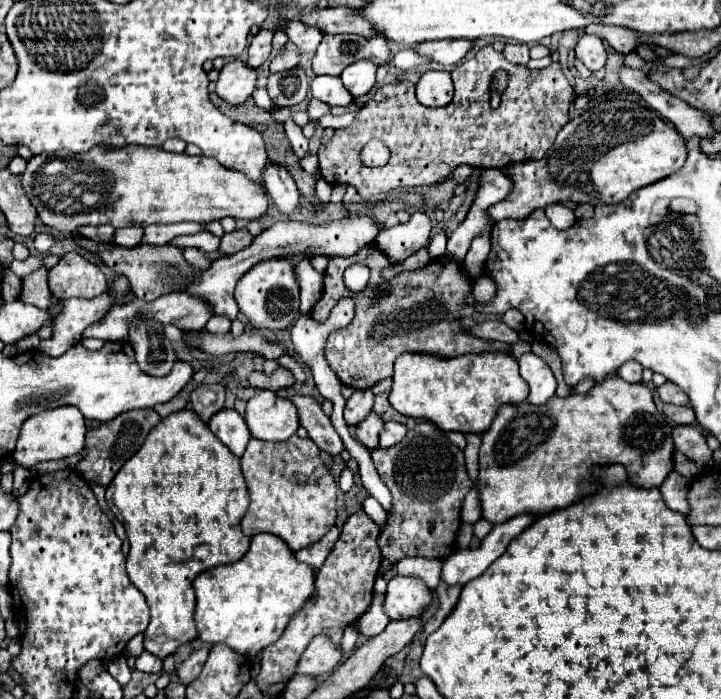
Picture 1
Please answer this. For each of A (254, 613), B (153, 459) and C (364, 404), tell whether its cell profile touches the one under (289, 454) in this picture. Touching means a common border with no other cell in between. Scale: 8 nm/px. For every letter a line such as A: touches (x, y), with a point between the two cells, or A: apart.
A: touches (277, 537)
B: touches (248, 498)
C: apart

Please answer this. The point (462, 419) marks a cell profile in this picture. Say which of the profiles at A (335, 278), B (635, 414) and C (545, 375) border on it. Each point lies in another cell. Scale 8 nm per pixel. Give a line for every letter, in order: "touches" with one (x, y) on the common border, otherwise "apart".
A: touches (441, 356)
B: touches (498, 409)
C: touches (524, 380)

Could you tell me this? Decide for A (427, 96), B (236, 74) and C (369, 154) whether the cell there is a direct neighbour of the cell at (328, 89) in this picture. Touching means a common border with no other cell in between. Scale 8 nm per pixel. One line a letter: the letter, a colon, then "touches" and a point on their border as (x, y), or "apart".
A: apart
B: apart
C: apart

